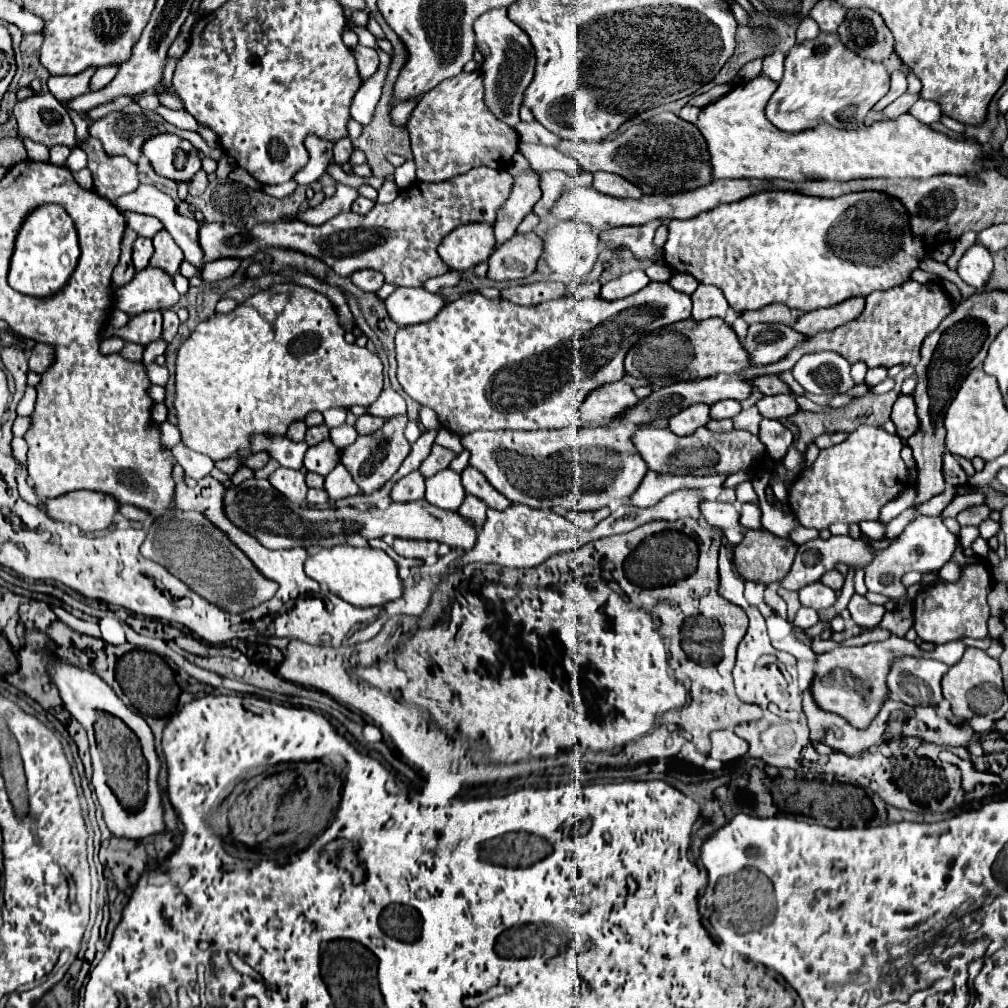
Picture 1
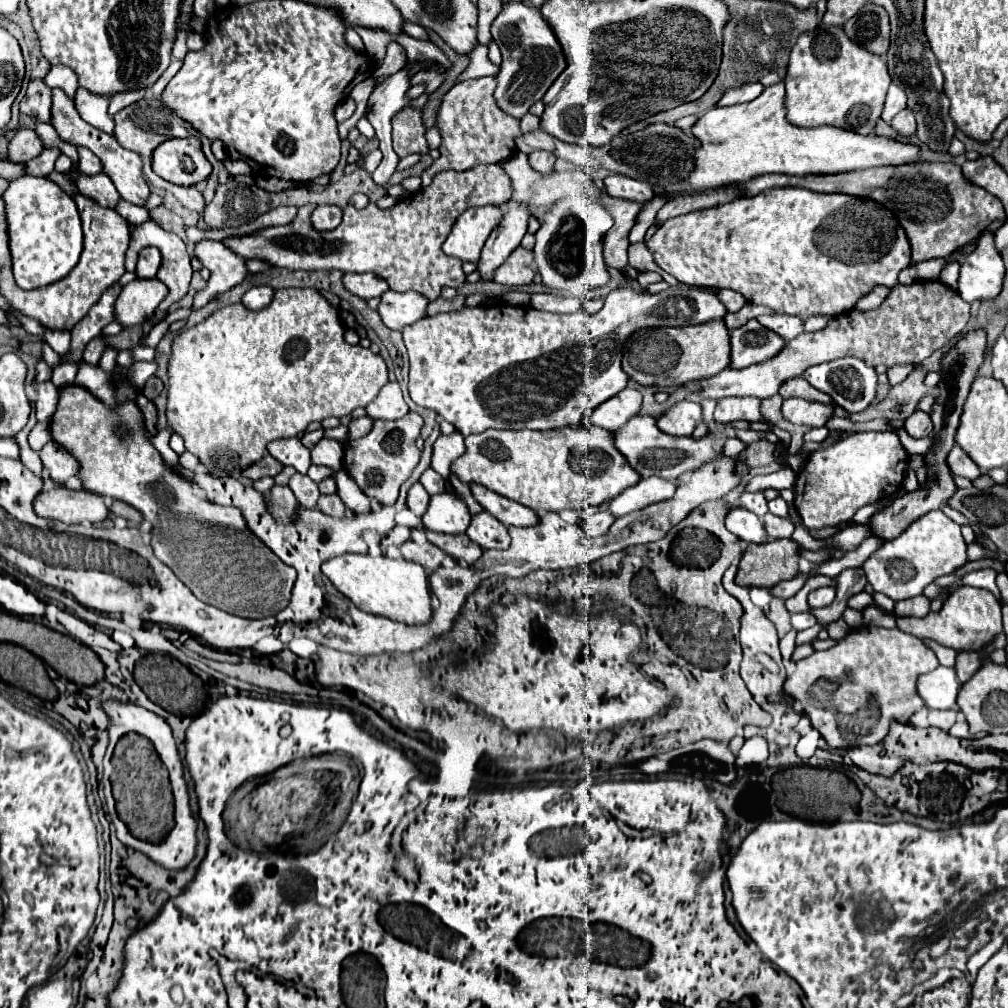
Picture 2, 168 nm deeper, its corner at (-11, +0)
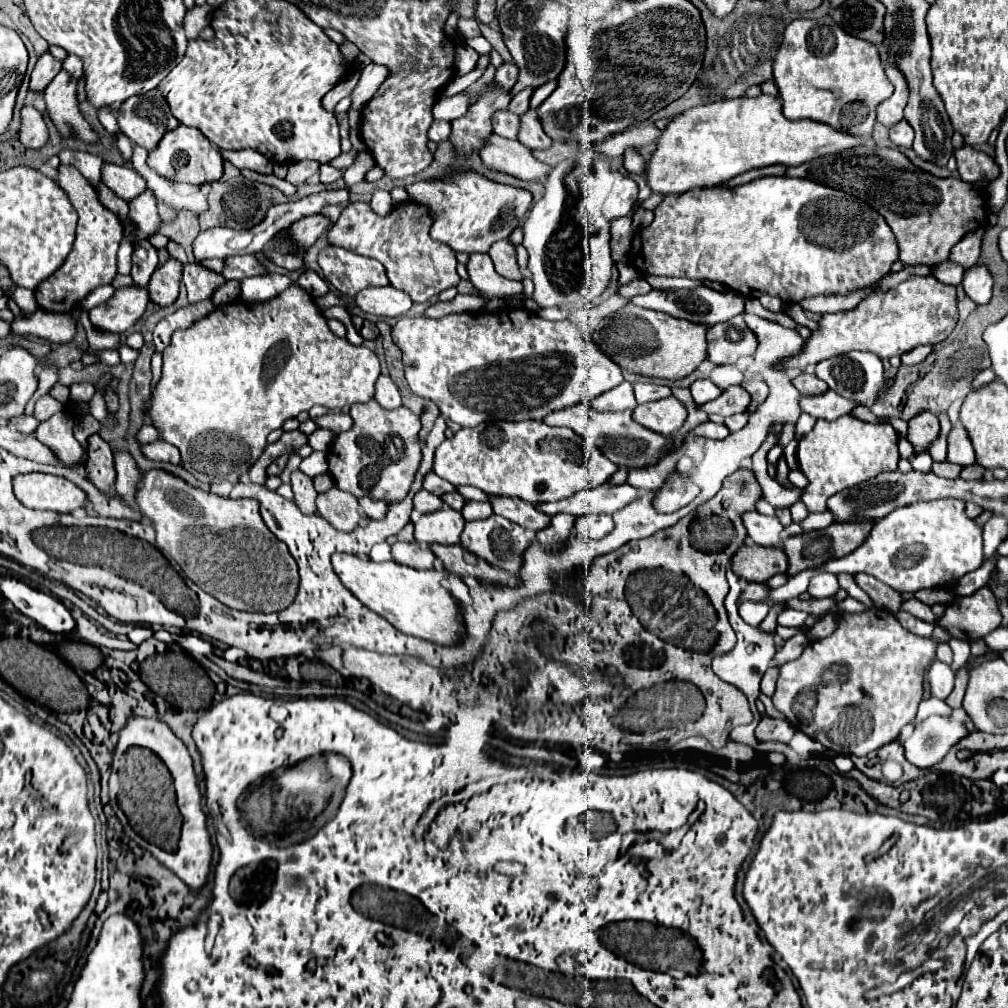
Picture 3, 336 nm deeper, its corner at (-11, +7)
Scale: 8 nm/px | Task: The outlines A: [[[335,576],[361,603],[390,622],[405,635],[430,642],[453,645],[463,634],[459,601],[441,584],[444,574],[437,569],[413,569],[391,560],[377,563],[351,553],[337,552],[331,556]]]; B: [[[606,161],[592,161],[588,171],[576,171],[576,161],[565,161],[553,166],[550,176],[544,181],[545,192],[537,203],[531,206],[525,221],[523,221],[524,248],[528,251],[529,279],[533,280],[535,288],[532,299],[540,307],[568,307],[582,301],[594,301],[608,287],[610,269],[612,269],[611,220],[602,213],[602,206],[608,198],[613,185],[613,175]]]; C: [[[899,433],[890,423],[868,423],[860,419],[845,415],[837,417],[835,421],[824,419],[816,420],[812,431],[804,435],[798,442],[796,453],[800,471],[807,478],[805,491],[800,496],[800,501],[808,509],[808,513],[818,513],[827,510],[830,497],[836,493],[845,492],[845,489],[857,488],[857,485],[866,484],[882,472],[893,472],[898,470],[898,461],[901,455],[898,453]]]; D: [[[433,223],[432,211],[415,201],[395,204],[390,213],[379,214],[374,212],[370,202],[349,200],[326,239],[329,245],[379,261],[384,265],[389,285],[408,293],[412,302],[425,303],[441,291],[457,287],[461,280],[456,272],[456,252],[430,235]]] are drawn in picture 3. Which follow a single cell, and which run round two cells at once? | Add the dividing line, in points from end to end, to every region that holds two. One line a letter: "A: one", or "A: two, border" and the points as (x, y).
A: one
B: one
C: one
D: one

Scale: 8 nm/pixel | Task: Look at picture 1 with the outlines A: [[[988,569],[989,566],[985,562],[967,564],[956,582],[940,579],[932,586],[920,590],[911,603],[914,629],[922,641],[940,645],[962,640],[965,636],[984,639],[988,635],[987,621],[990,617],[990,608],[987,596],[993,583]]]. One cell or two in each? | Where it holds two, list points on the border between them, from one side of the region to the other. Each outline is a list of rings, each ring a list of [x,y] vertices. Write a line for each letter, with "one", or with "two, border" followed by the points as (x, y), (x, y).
A: one

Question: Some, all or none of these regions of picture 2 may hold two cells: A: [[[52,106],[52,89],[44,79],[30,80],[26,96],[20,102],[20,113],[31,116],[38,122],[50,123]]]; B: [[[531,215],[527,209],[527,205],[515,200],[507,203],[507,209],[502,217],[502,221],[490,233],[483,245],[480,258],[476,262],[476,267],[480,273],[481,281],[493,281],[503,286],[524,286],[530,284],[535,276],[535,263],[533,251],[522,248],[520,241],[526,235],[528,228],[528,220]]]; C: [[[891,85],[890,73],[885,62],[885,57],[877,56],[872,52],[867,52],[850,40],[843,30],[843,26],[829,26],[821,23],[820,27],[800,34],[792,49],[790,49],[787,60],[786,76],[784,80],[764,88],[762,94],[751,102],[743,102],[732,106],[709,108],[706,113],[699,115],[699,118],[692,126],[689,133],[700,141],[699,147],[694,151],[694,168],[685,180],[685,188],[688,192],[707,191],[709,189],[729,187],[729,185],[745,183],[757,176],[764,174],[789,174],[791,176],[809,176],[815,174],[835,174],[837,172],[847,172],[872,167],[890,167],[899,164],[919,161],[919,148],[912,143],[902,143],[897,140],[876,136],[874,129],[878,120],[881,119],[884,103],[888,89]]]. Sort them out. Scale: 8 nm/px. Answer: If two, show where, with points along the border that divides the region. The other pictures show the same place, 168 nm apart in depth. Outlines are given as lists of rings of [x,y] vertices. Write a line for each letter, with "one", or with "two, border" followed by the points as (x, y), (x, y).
A: one
B: two, border (520, 246), (494, 271), (493, 280)
C: two, border (783, 81), (785, 118), (793, 125), (813, 127), (826, 124), (863, 135), (872, 134)

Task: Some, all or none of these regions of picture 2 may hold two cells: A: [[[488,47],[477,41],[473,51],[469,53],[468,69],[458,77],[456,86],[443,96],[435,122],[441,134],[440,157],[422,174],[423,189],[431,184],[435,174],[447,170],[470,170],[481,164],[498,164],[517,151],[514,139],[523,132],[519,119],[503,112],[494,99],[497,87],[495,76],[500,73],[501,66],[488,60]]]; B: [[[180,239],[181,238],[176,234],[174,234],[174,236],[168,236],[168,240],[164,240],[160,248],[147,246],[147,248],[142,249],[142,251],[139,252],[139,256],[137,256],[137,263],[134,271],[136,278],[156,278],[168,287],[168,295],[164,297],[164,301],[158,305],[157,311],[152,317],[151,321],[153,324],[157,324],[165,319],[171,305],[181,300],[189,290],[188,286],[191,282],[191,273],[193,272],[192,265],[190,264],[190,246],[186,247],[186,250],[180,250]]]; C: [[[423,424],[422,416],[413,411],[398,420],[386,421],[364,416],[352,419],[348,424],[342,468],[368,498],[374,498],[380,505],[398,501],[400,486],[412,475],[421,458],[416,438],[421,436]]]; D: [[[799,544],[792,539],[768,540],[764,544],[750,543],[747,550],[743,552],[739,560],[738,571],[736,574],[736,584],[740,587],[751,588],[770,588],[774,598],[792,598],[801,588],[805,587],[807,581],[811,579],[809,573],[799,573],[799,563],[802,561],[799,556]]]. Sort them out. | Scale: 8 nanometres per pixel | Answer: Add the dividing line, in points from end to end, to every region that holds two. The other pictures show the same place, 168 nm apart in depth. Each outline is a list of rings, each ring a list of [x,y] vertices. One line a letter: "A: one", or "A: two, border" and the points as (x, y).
A: two, border (494, 77), (492, 75), (485, 75), (459, 80)
B: two, border (158, 248), (161, 259), (155, 277)
C: two, border (373, 419), (371, 427), (364, 435), (347, 440)
D: two, border (798, 572), (791, 579), (782, 580), (770, 588)

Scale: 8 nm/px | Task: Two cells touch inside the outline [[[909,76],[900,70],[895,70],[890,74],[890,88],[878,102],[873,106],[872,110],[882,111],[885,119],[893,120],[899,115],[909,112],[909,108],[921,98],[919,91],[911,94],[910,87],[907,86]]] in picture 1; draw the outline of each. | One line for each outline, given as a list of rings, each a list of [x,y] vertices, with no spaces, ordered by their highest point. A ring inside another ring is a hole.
[[[900,70],[891,72],[889,91],[887,91],[883,97],[876,102],[872,110],[882,111],[884,108],[886,108],[886,106],[891,104],[893,100],[896,100],[899,95],[910,90],[910,87],[907,86],[907,79],[910,79],[909,76],[905,75],[905,73]]]
[[[911,90],[905,91],[904,94],[899,95],[896,100],[893,100],[891,104],[886,106],[886,108],[882,110],[885,119],[893,120],[899,115],[909,112],[909,108],[911,108],[919,98],[921,98],[919,91],[915,91],[915,94],[911,93]]]

